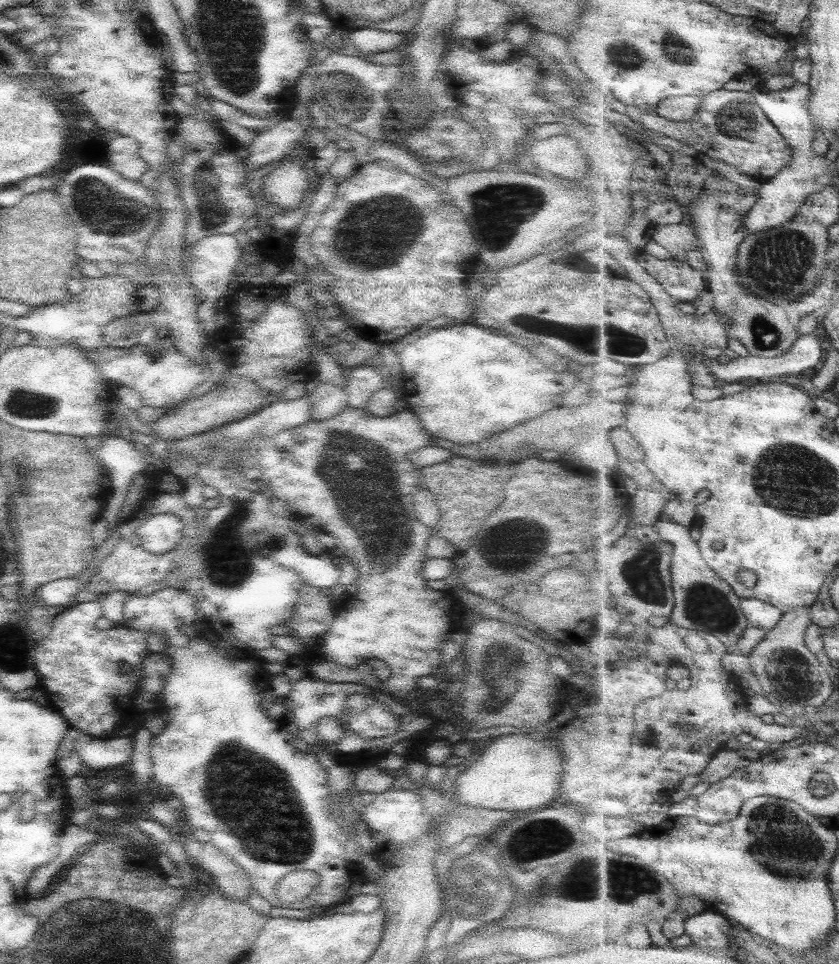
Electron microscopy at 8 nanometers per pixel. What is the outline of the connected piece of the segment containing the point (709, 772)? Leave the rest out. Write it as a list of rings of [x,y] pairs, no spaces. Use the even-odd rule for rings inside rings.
[[[723,747],[718,751],[708,766],[699,774],[702,782],[710,785],[731,777],[739,768],[751,765],[762,758],[759,750],[747,747],[745,749],[728,749]]]

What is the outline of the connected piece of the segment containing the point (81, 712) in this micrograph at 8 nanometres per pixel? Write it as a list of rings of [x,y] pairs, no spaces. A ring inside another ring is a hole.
[[[99,600],[76,603],[63,609],[52,621],[50,634],[36,642],[34,662],[39,684],[46,691],[48,706],[58,711],[74,729],[82,731],[90,738],[106,738],[116,725],[122,724],[128,714],[123,706],[132,708],[132,697],[139,689],[142,679],[142,661],[151,653],[147,643],[147,633],[130,627],[114,624],[110,629],[96,627],[96,620],[103,616],[102,603]],[[122,664],[130,665],[130,672],[122,672]]]

